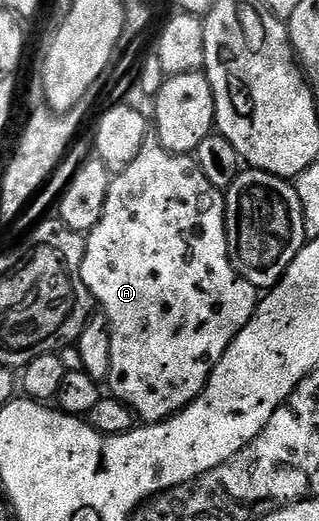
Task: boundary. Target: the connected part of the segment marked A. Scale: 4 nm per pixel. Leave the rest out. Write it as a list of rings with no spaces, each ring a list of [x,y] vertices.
[[[148,139],[142,144],[142,150],[124,167],[121,173],[111,180],[108,187],[108,195],[104,203],[104,211],[100,215],[100,223],[85,234],[86,254],[82,264],[82,278],[84,287],[88,287],[91,298],[102,308],[101,316],[104,318],[110,333],[110,346],[112,347],[112,367],[108,378],[109,392],[119,401],[128,406],[135,418],[142,423],[165,421],[174,416],[186,405],[191,405],[196,397],[202,394],[202,388],[208,383],[218,360],[230,349],[230,344],[236,339],[236,335],[252,319],[252,315],[258,309],[260,300],[259,290],[254,288],[234,270],[228,251],[228,239],[226,238],[226,198],[223,190],[212,187],[208,183],[204,171],[200,171],[198,162],[193,156],[184,153],[168,151],[156,139]]]

